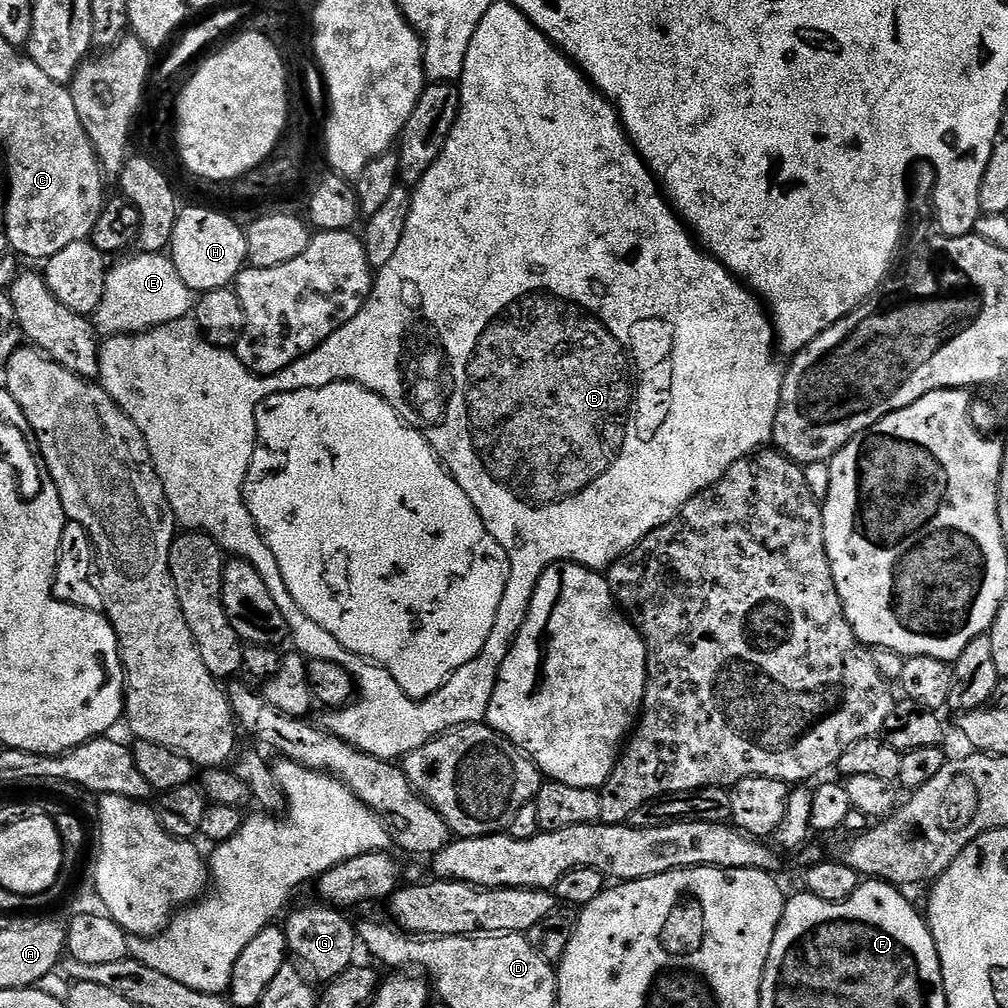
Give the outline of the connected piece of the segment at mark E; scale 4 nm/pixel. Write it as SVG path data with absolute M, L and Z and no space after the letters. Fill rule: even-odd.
M140 252L129 260L113 263L108 269L106 290L94 313L94 323L101 337L126 336L146 332L162 324L185 319L193 311L194 294L182 282L171 255Z

